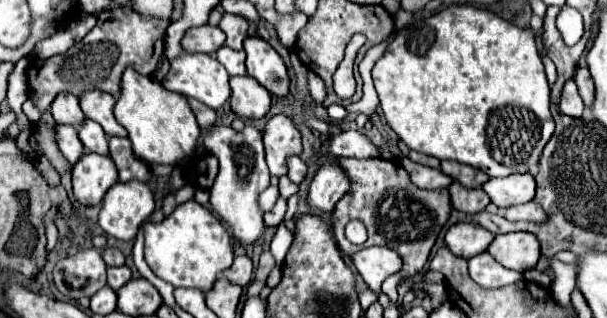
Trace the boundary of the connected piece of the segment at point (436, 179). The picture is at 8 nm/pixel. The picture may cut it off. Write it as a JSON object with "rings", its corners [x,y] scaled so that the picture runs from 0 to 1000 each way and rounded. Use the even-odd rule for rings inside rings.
{"rings":[[[661,497],[657,509],[661,509],[661,522],[674,541],[677,572],[680,572],[684,585],[690,585],[690,591],[703,591],[703,597],[736,591],[736,585],[746,572],[746,566],[743,566],[740,553],[733,553],[727,535],[684,516],[684,509],[674,503],[674,497]]]}

